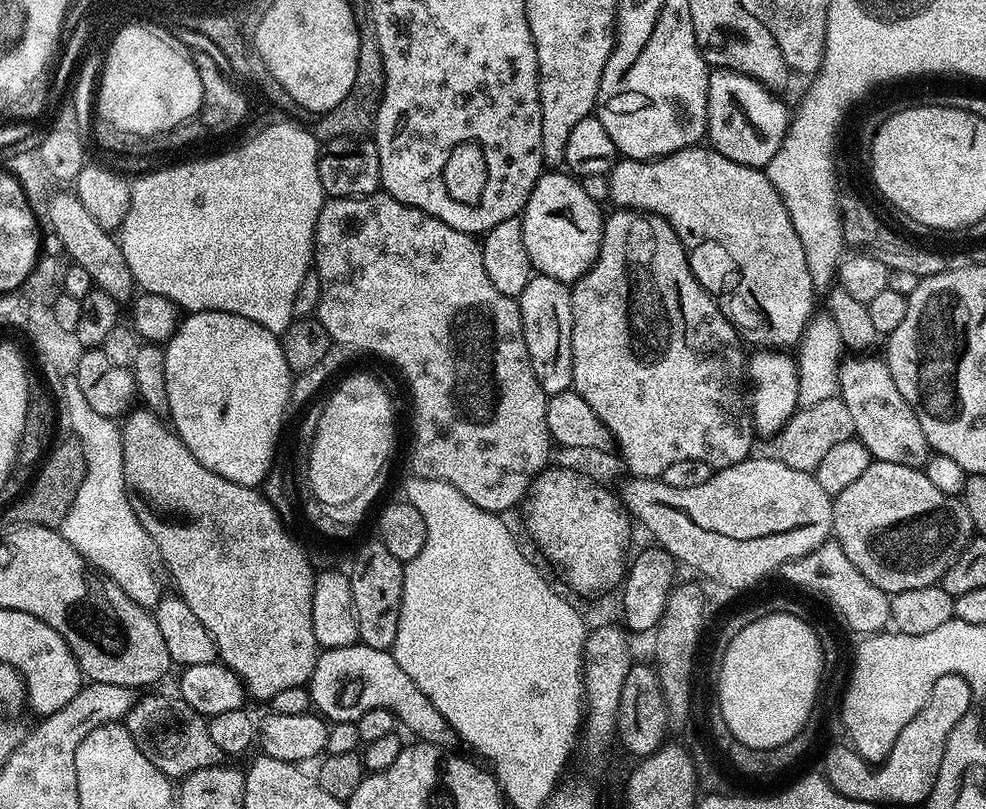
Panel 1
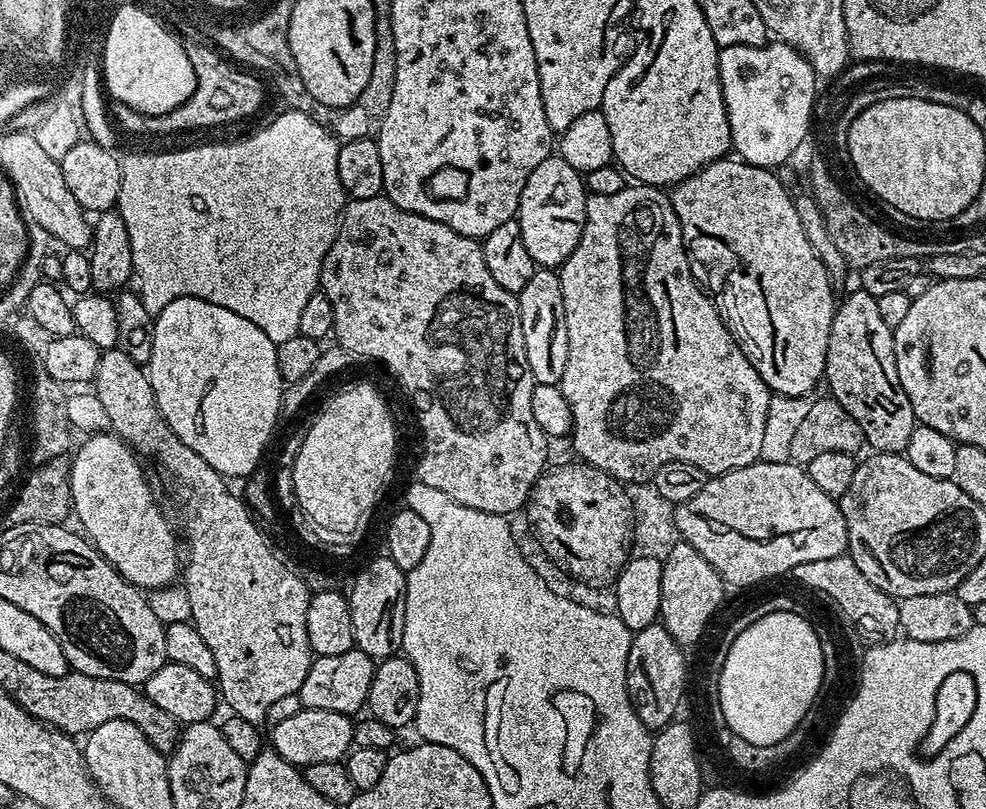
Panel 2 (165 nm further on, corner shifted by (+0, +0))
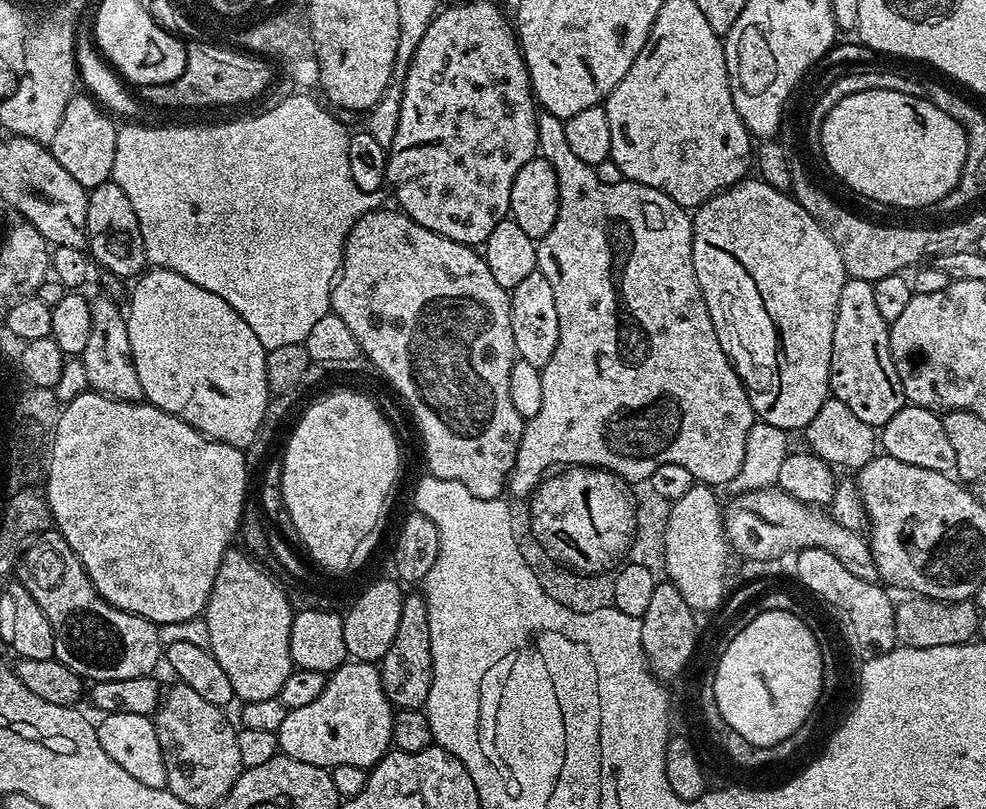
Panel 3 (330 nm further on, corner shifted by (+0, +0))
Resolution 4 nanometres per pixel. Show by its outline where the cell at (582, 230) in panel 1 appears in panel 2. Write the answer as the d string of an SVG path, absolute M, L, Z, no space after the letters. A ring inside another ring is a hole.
M558 154L546 157L539 166L526 178L526 186L522 190L518 219L522 230L522 242L526 242L526 250L530 250L530 258L541 268L559 269L561 264L574 254L574 246L578 246L578 238L582 238L582 230L586 222L586 206L589 193L584 187L584 177L570 166Z

